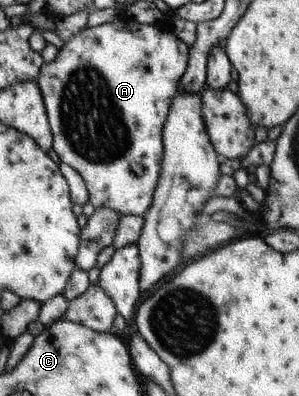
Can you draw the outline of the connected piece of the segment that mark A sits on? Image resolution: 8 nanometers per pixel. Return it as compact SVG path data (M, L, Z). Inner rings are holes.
M130 19L128 22L116 20L112 24L104 23L93 28L84 27L80 32L77 32L63 43L62 48L57 50L57 54L52 62L41 64L36 78L36 86L38 86L38 92L42 94L45 113L52 135L52 150L58 156L59 162L71 166L82 177L87 188L87 193L89 194L88 202L92 204L94 209L111 208L112 211L120 212L122 215L134 214L143 216L150 206L154 187L160 174L160 163L163 153L163 144L161 141L163 122L169 111L170 100L174 98L174 92L177 90L180 76L184 74L184 68L186 68L188 45L178 40L172 32L160 30L155 25L140 24L138 21L134 22L134 19Z

